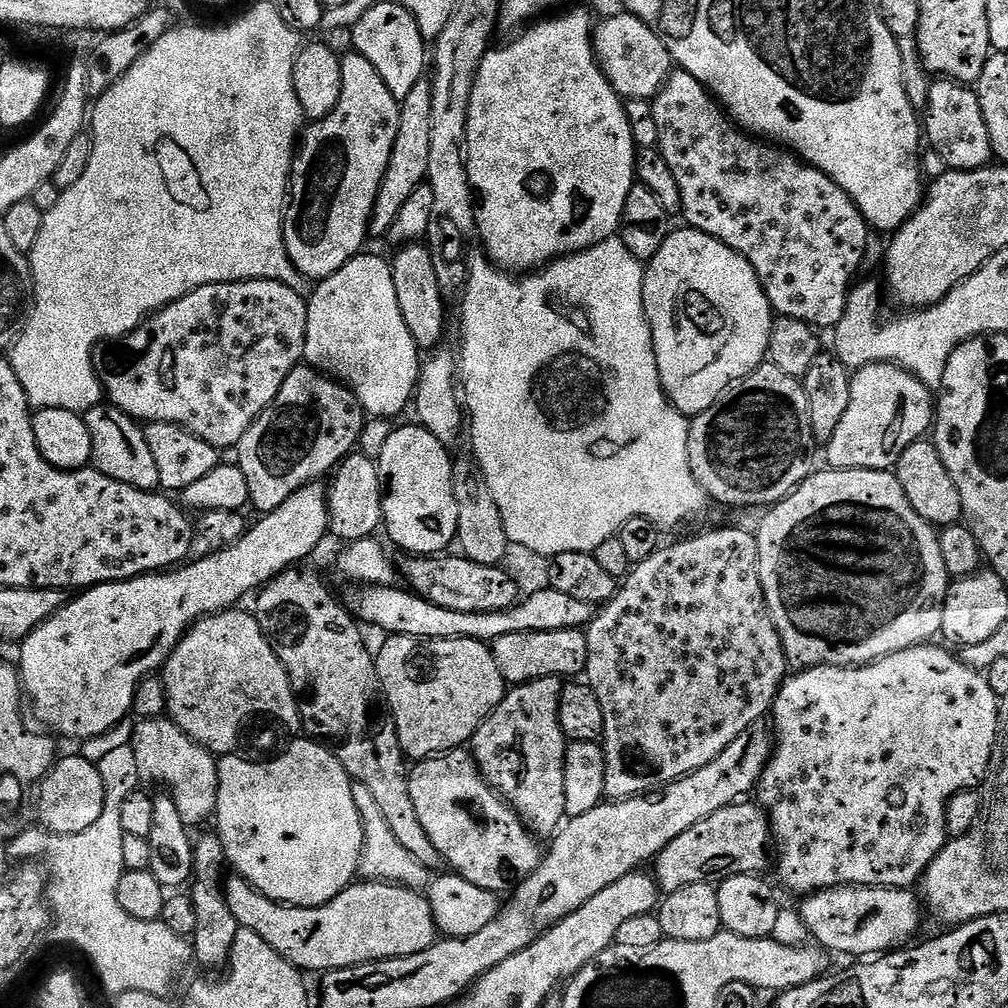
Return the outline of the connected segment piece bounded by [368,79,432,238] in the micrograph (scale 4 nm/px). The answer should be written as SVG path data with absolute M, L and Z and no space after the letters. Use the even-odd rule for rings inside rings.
M427 79L420 80L406 98L399 101L400 117L398 118L398 138L394 138L394 150L390 152L390 162L386 166L386 174L380 183L378 198L374 202L372 217L368 223L369 233L373 237L387 237L394 226L402 206L418 190L420 184L425 183L430 170L430 98L432 85Z

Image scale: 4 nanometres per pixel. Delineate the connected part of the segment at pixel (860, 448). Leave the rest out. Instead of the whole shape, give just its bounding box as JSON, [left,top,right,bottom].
[826,364,934,472]

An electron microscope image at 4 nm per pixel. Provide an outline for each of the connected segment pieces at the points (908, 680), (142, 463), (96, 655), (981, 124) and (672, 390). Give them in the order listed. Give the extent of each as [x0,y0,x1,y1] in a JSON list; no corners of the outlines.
[[758,642,1000,897],[83,402,160,492],[19,482,328,740],[922,78,993,172],[642,226,774,418]]

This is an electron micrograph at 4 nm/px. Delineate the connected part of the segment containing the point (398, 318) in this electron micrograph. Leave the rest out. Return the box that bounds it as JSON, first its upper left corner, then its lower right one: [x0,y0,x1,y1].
[304,254,422,418]

